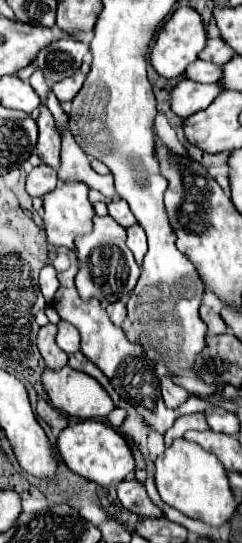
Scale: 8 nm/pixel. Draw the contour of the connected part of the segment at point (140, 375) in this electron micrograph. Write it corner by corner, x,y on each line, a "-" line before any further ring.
71,267
69,271
63,271
59,273
59,281
61,281
61,287
59,291
55,293
55,299
53,299
53,307
57,309
59,317
73,323
79,333
81,333
81,351
83,355
93,361
111,381
111,385
115,389
121,391
121,397
125,401
129,401
137,413
143,417
145,425
149,431
155,431
155,433
165,433
173,421
179,417
179,415
185,415
185,413
195,413
195,411
203,411
205,407
209,407
209,403
201,401
201,399
187,399
181,407
177,409
169,409
163,399
161,399
161,389
159,389
159,379
155,375
155,369
153,369
153,363
149,363
149,359
145,359
145,351
141,351
141,347
137,347
135,343
129,343
123,329
115,327
109,319
109,315
105,313
105,309
101,309
101,303
97,299
91,299
91,301
81,301
77,289
75,289
75,283
73,283
73,277
77,273
77,267

